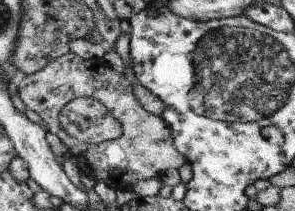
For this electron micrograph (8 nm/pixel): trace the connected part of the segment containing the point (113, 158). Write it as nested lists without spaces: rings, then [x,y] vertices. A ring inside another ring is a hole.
[[[73,52],[66,53],[49,62],[39,72],[26,75],[18,86],[18,95],[27,109],[36,112],[47,132],[61,139],[69,152],[79,161],[80,167],[105,182],[115,190],[130,188],[133,182],[161,177],[167,170],[180,169],[185,158],[173,146],[171,130],[162,117],[150,114],[135,98],[132,85],[126,76],[115,72],[104,58],[83,60]],[[81,98],[98,99],[121,124],[122,134],[116,140],[91,144],[77,141],[61,127],[59,116],[69,102]]]

